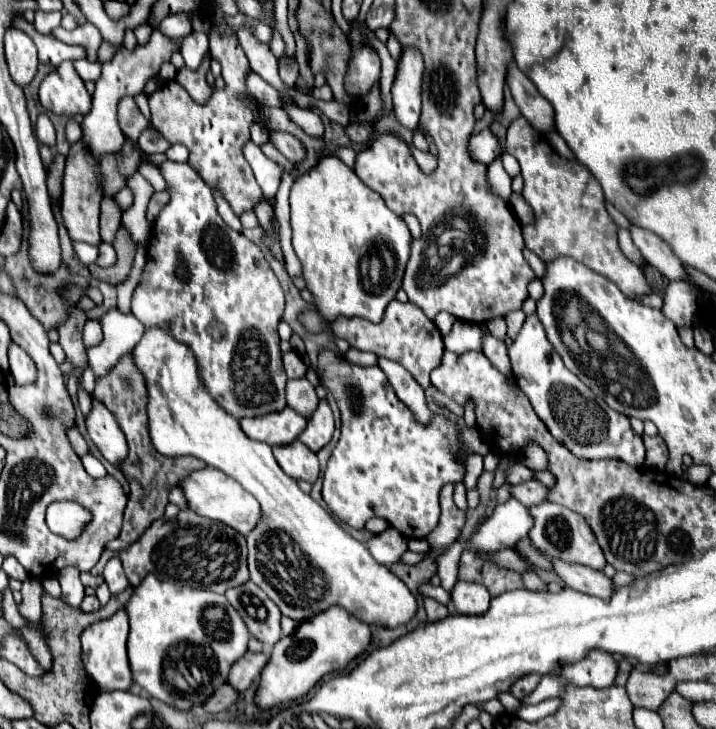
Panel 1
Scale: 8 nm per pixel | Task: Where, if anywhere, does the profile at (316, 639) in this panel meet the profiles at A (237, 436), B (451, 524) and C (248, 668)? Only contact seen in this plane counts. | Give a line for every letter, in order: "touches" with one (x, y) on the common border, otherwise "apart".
A: touches (340, 608)
B: apart
C: touches (262, 669)

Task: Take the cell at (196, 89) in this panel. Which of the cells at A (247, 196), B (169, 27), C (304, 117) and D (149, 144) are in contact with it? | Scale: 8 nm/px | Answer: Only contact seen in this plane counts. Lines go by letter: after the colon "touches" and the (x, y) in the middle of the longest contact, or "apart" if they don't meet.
A: touches (191, 96)
B: apart
C: apart
D: apart

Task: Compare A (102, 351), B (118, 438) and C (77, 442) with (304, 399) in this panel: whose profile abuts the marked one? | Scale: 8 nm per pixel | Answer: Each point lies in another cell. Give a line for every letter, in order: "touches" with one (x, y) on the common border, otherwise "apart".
A: apart
B: apart
C: apart

